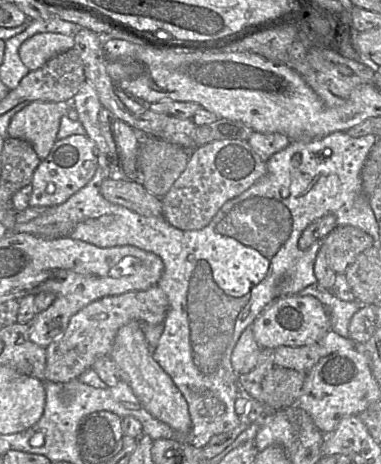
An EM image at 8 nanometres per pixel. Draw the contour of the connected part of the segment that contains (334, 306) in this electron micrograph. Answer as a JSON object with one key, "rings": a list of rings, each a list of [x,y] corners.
{"rings":[[[318,282],[307,286],[298,294],[300,296],[310,295],[317,298],[329,315],[332,329],[343,337],[349,337],[350,320],[362,306],[359,301],[343,301]]]}

